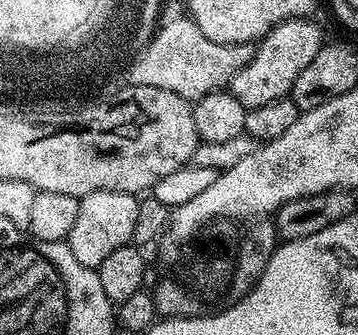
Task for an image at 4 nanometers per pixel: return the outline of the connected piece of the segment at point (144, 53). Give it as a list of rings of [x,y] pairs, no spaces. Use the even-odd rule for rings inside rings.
[[[189,17],[174,19],[154,31],[142,51],[135,56],[127,71],[129,86],[168,89],[176,97],[197,101],[208,93],[229,88],[232,77],[248,65],[254,56],[254,43],[216,43],[208,41],[204,33]]]

